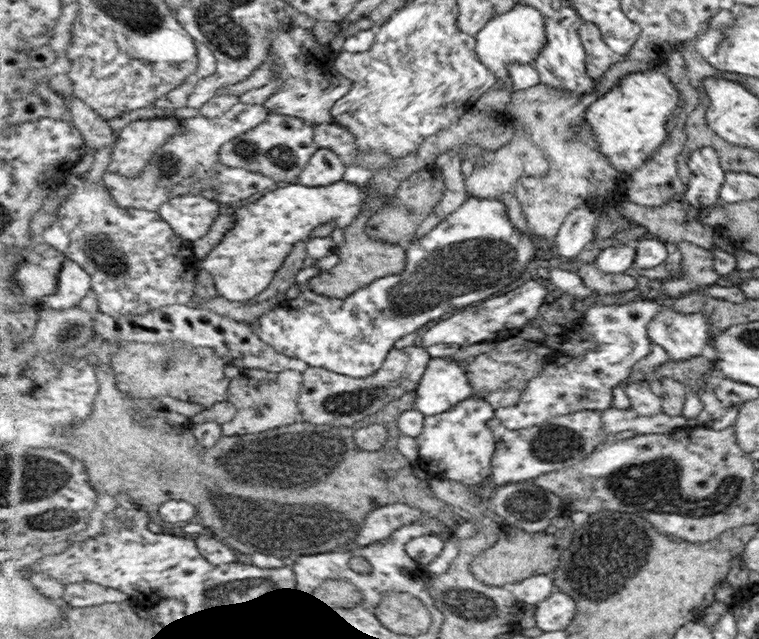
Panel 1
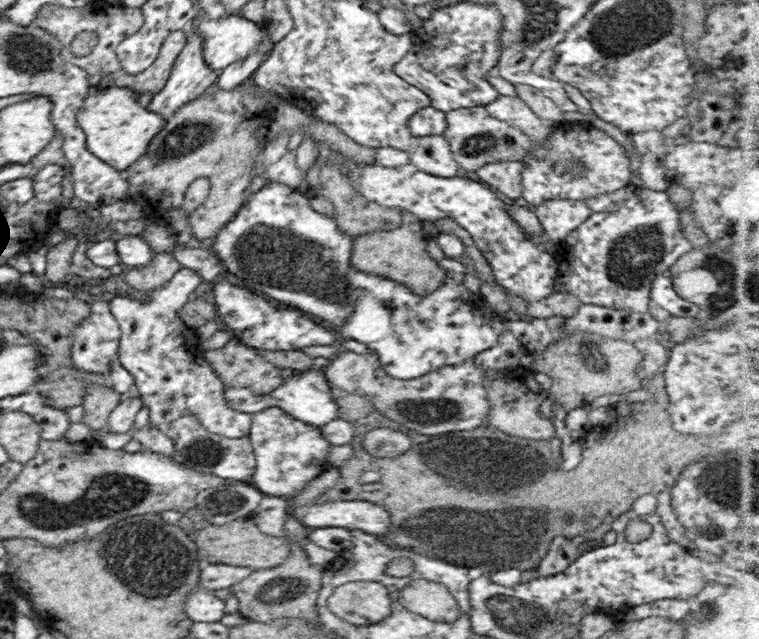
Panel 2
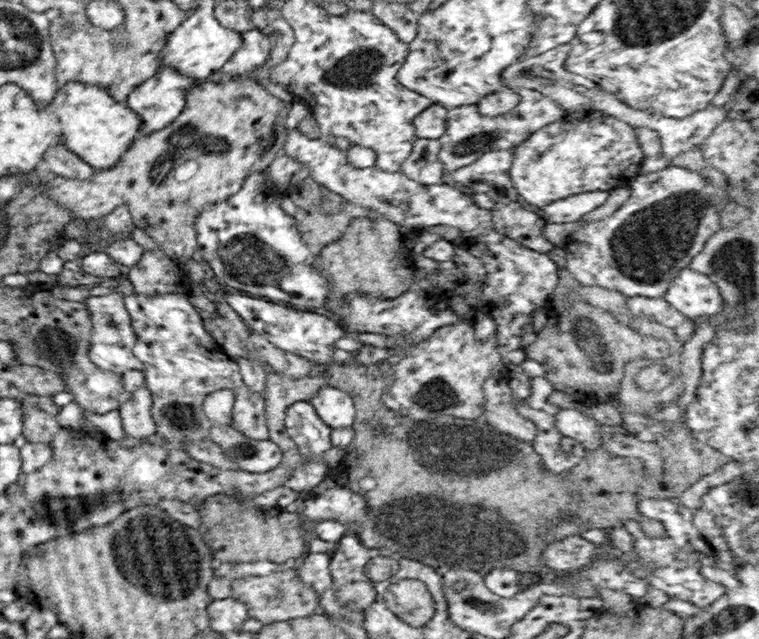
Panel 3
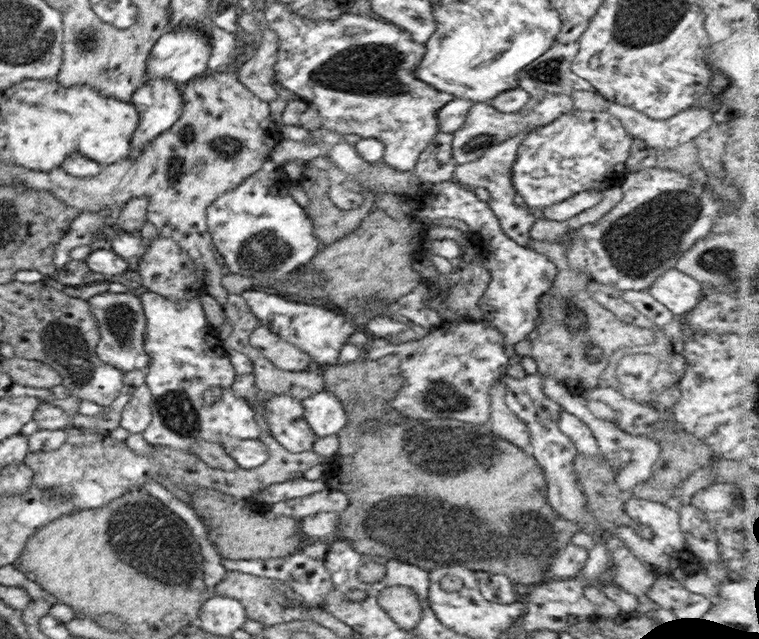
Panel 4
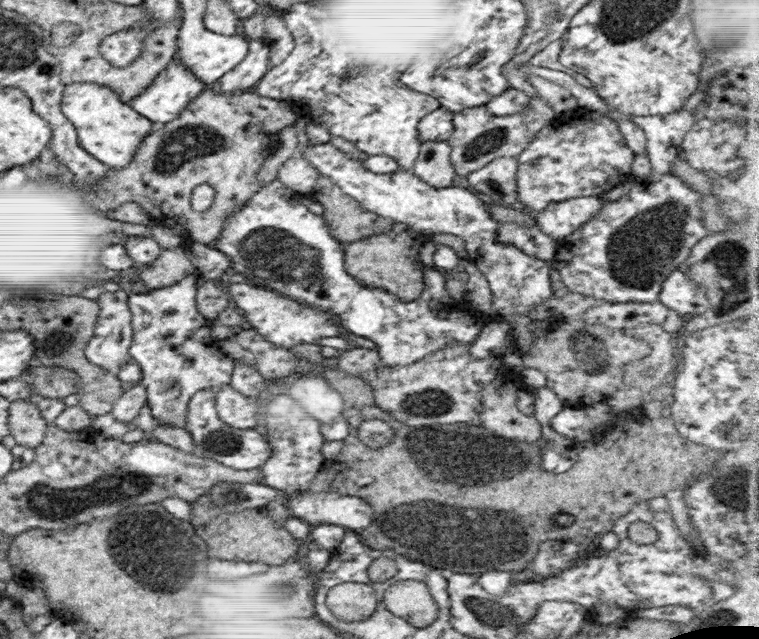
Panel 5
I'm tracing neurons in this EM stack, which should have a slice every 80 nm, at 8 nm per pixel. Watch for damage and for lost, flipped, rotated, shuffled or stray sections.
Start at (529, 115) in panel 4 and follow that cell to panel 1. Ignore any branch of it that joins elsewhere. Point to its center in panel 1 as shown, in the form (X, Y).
(278, 148)

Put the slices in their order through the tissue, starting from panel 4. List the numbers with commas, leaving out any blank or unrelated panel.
4, 3, 5, 2, 1

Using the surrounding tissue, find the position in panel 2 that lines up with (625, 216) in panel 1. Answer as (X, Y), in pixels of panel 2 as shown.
(129, 216)

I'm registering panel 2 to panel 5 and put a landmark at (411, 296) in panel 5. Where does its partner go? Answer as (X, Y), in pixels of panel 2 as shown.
(422, 293)

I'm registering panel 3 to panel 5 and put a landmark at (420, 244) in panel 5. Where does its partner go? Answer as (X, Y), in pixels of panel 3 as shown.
(407, 238)

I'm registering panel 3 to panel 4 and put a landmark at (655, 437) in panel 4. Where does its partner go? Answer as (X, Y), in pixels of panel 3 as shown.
(672, 444)

